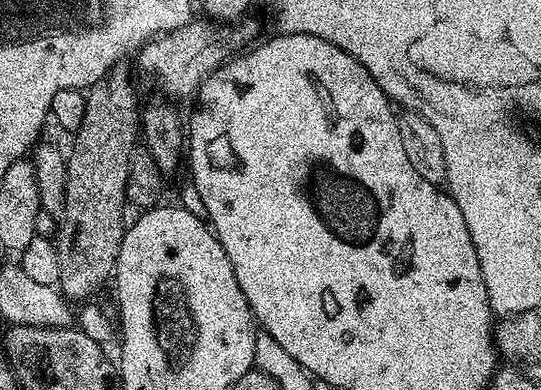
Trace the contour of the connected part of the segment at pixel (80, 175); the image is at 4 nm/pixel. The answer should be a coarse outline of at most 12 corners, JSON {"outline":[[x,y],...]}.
{"outline":[[125,65],[88,88],[55,236],[59,290],[110,282],[142,112]]}

